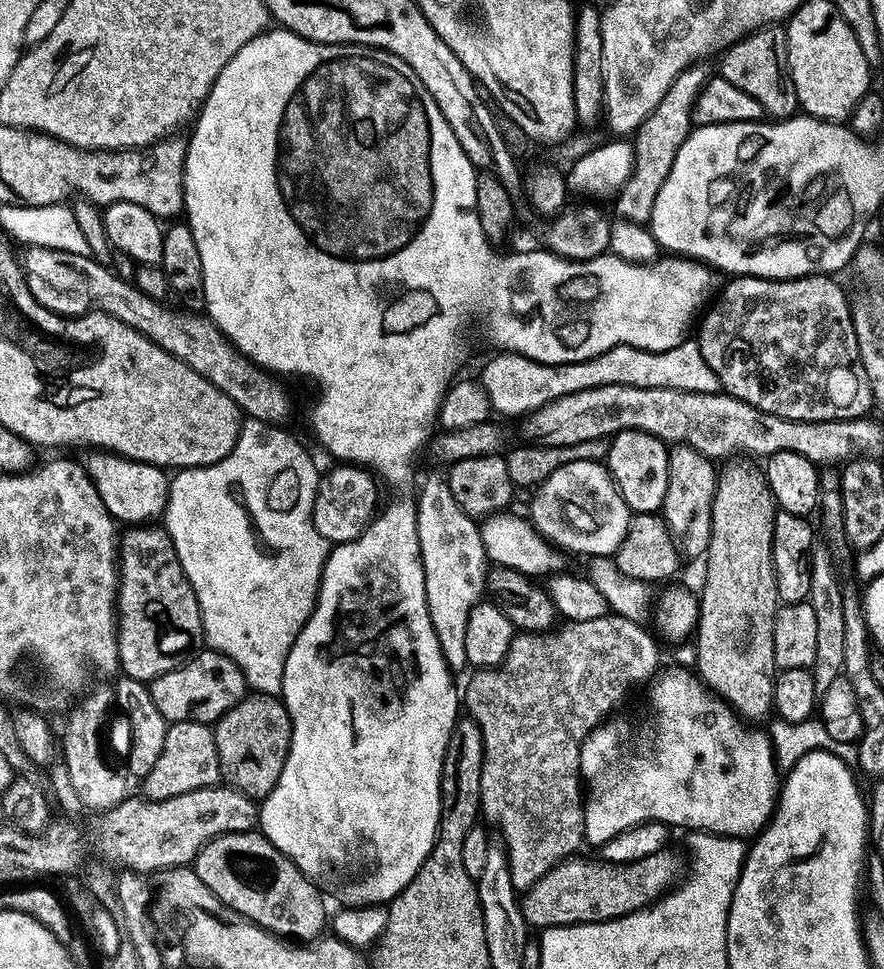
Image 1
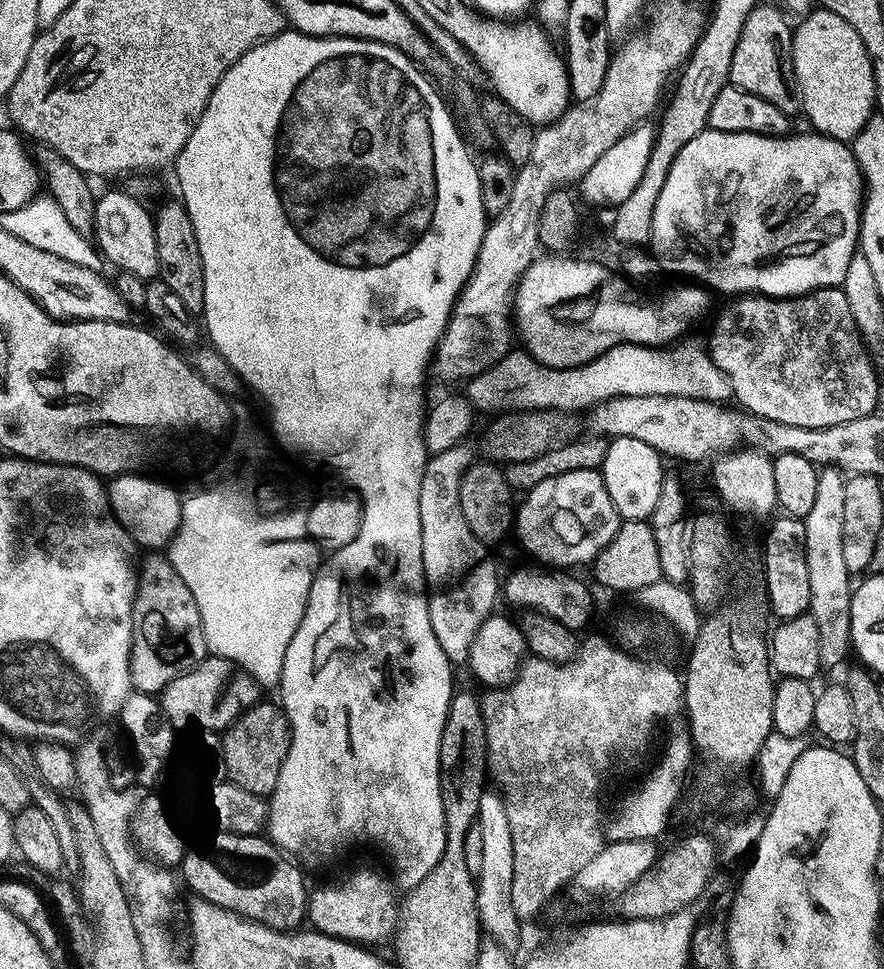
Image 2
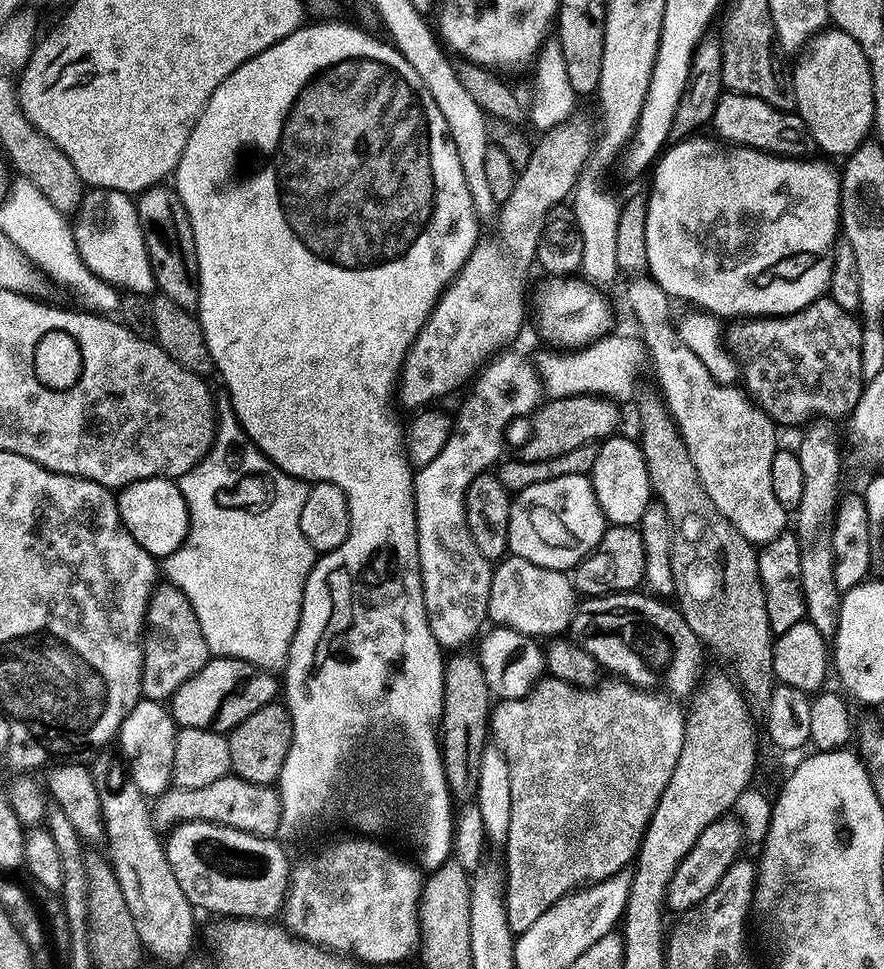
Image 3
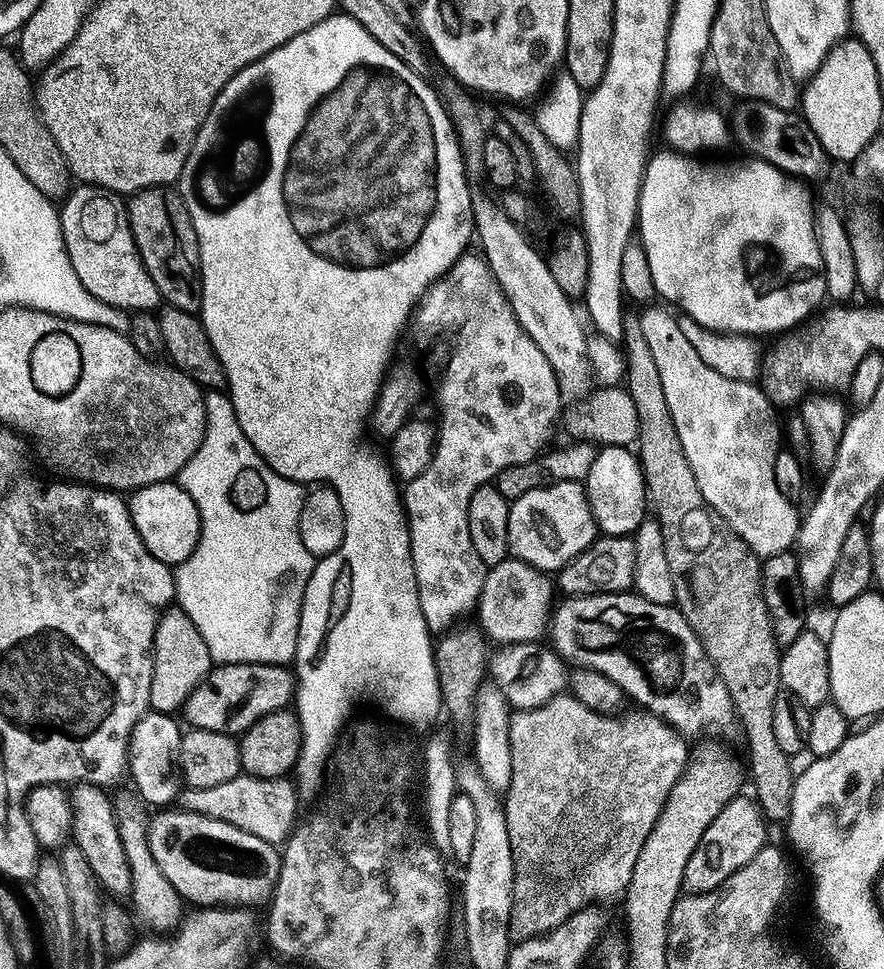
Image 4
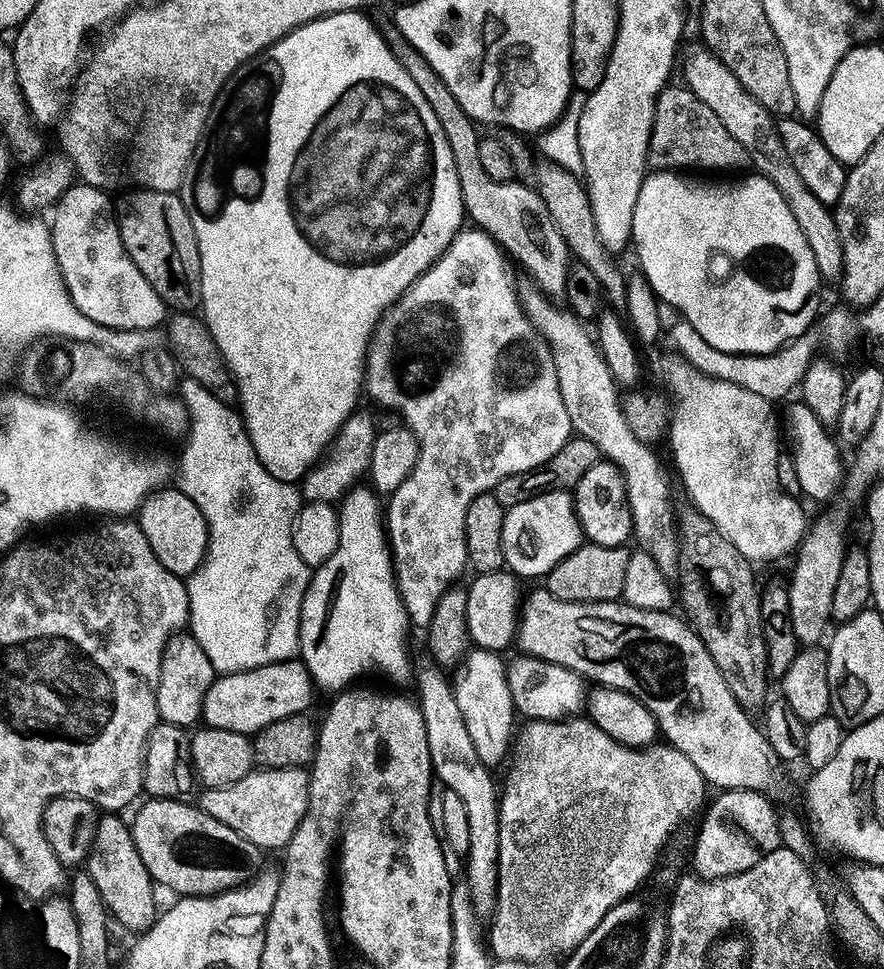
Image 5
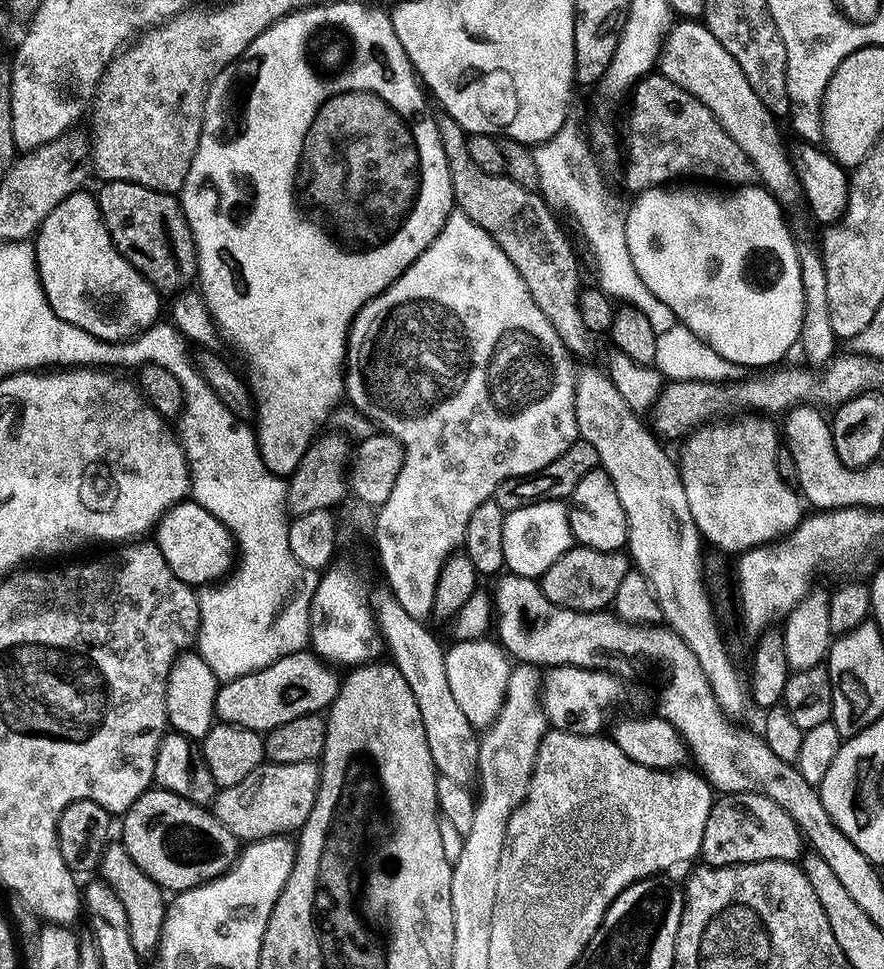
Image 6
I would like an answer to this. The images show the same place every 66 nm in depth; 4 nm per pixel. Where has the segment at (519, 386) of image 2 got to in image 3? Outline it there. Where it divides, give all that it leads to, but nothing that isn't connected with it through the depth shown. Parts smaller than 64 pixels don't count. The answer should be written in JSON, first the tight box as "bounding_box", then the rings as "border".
{"bounding_box":[534,335,646,402],"border":[[[635,335],[601,336],[593,344],[585,344],[577,350],[551,350],[534,356],[536,373],[540,375],[543,391],[549,397],[558,396],[606,396],[617,402],[631,401],[637,395],[636,383],[646,364],[646,349]]]}

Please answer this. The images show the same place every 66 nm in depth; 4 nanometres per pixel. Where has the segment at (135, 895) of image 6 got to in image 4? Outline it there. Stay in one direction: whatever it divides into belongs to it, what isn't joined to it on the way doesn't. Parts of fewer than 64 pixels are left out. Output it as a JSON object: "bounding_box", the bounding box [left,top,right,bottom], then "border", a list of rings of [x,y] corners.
{"bounding_box":[69,782,132,899],"border":[[[87,782],[77,783],[69,793],[72,803],[72,831],[73,843],[79,846],[84,853],[92,872],[95,874],[101,889],[113,899],[127,899],[132,892],[129,862],[126,861],[126,852],[122,849],[120,836],[120,822],[116,820],[114,808],[108,798],[109,793]]]}

